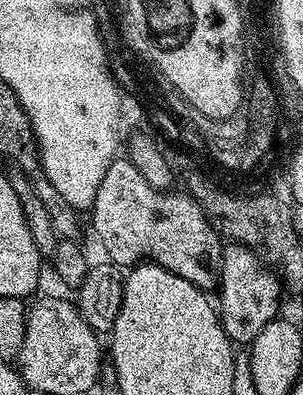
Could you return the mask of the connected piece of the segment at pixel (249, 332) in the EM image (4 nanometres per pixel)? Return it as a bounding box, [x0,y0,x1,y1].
[217,256,280,347]

